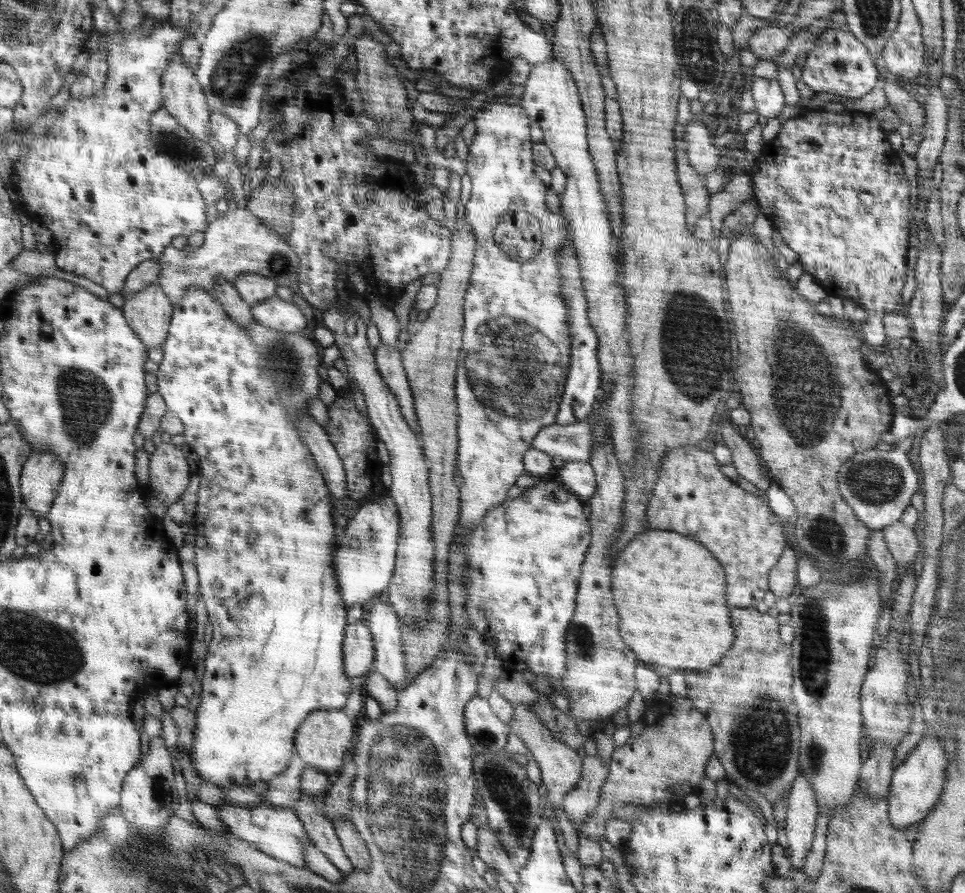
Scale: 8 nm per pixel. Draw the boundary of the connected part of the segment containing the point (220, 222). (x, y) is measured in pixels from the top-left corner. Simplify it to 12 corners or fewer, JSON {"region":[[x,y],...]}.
{"region":[[248,209],[220,213],[200,248],[172,244],[157,282],[175,308],[242,273],[295,288],[299,258]]}

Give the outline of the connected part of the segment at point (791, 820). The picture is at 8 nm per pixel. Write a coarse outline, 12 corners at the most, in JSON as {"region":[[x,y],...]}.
{"region":[[799,774],[787,798],[782,843],[802,869],[810,852],[819,806]]}

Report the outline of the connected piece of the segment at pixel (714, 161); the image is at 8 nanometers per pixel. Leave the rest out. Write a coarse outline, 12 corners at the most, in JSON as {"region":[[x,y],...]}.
{"region":[[692,117],[685,132],[687,156],[706,186],[724,150],[713,132]]}

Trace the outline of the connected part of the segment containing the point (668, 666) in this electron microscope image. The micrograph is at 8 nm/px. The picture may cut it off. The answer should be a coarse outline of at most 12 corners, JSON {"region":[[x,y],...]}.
{"region":[[644,532],[612,569],[628,646],[659,676],[706,670],[735,634],[727,574]]}

